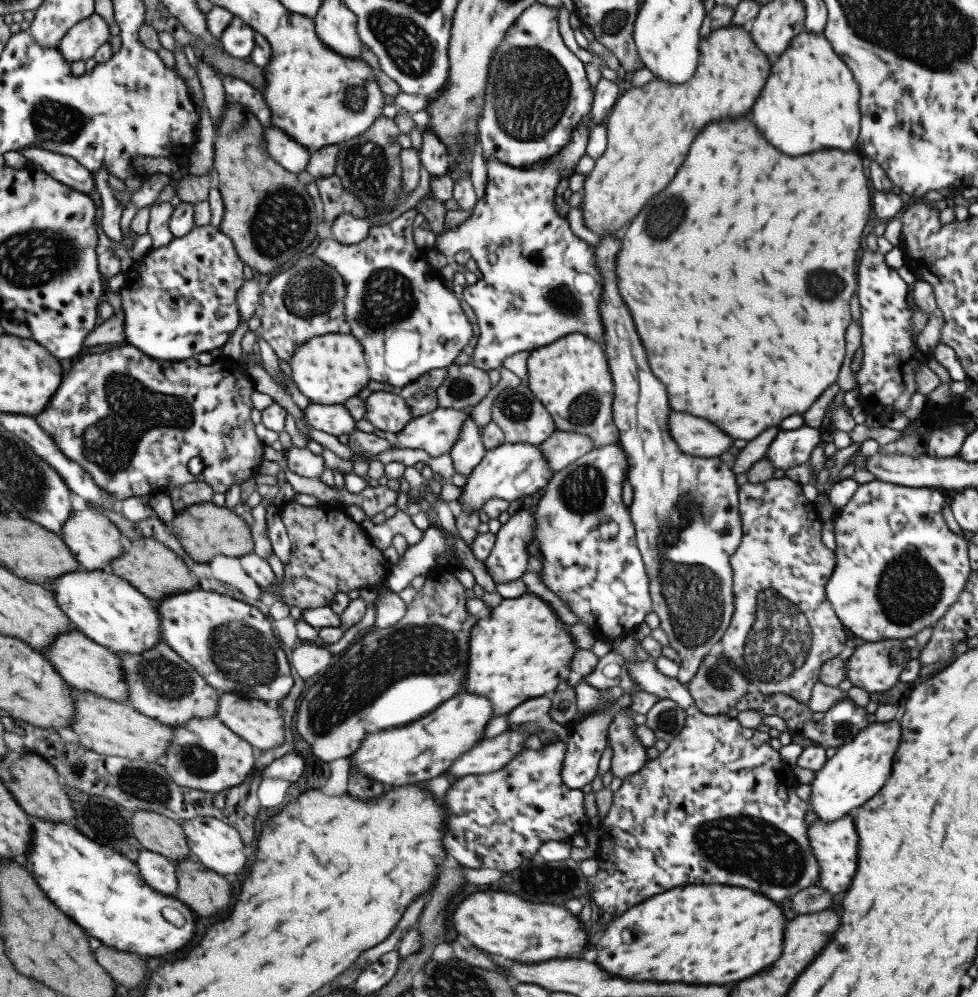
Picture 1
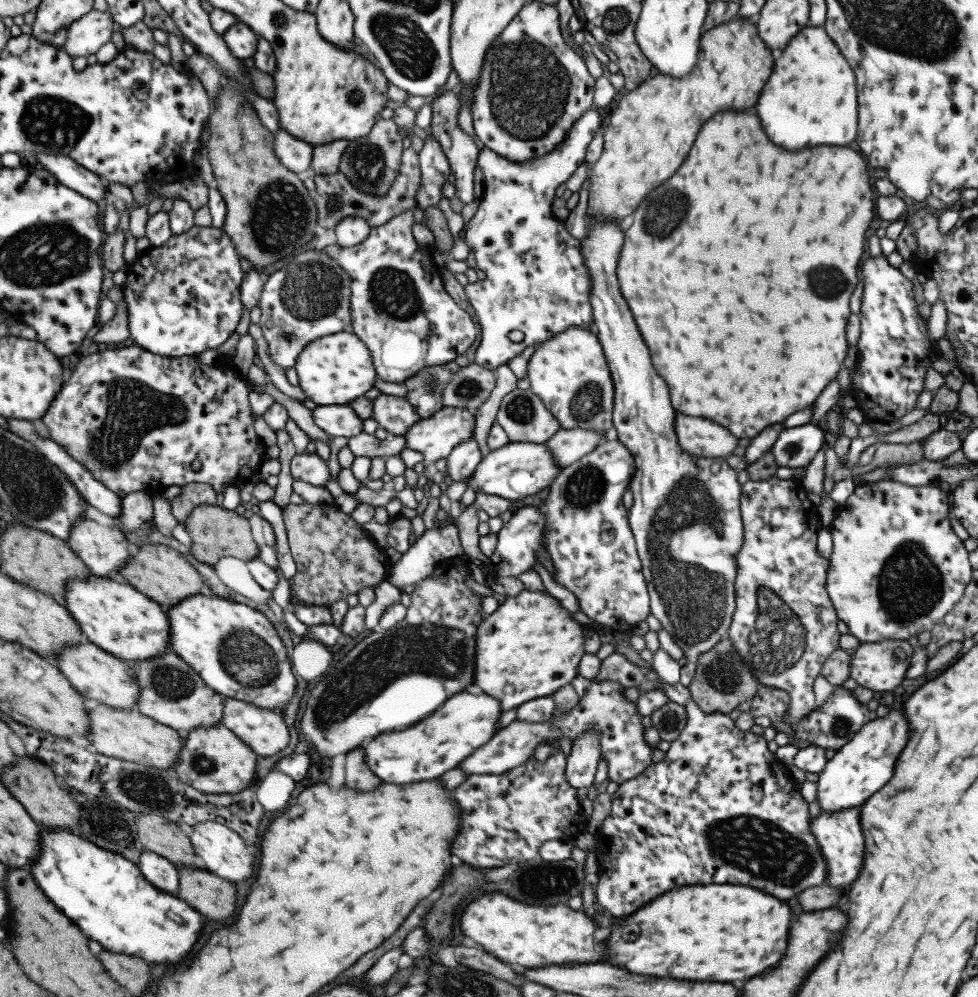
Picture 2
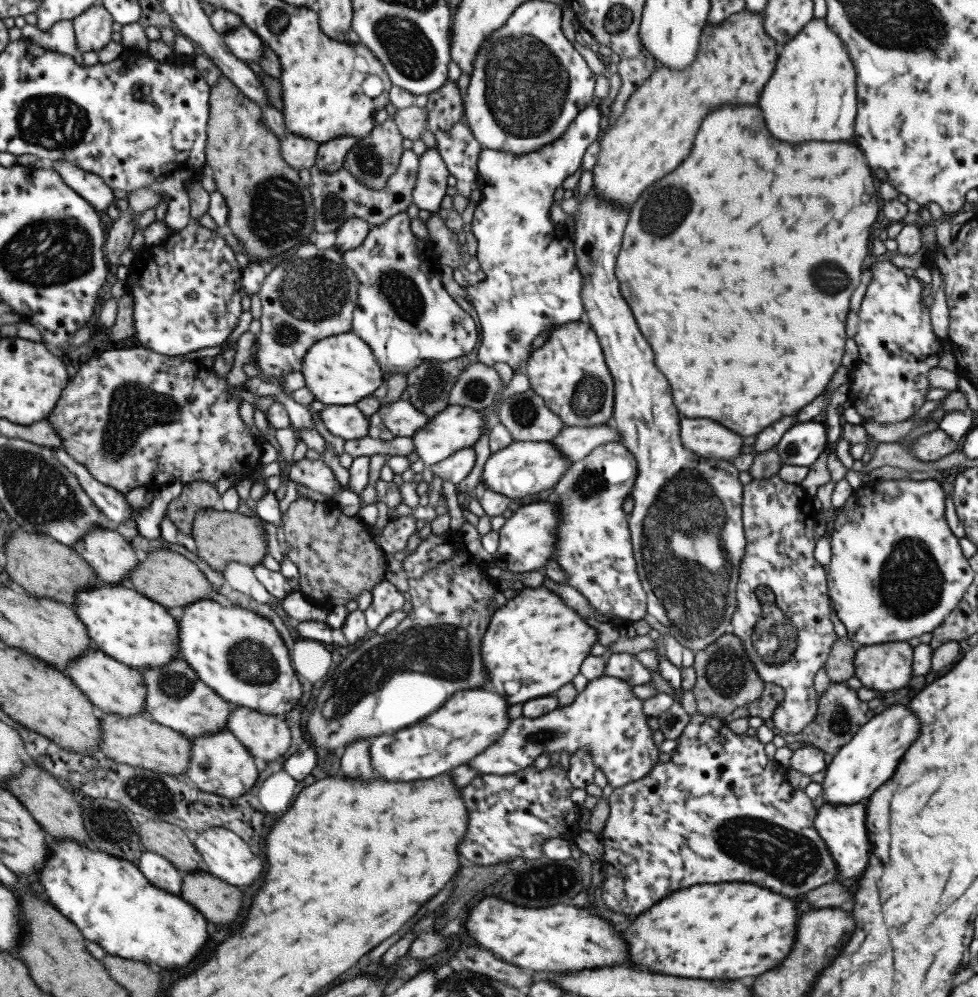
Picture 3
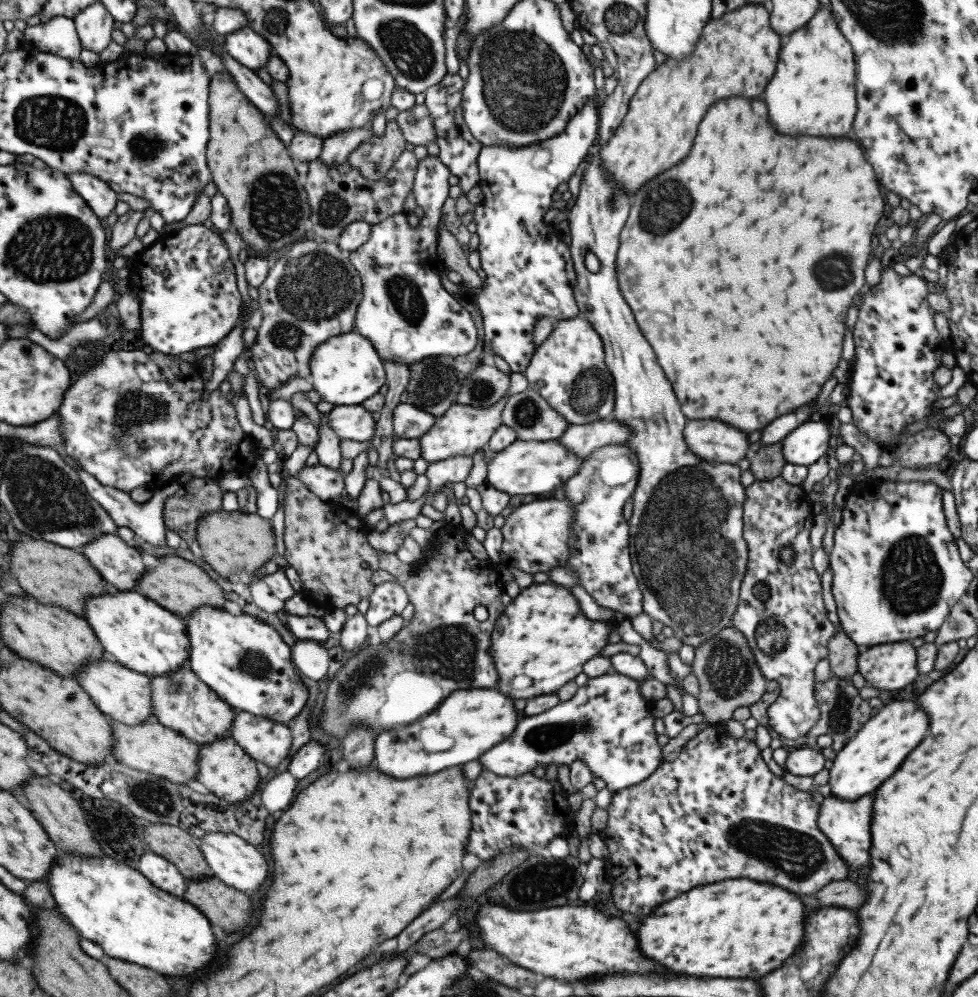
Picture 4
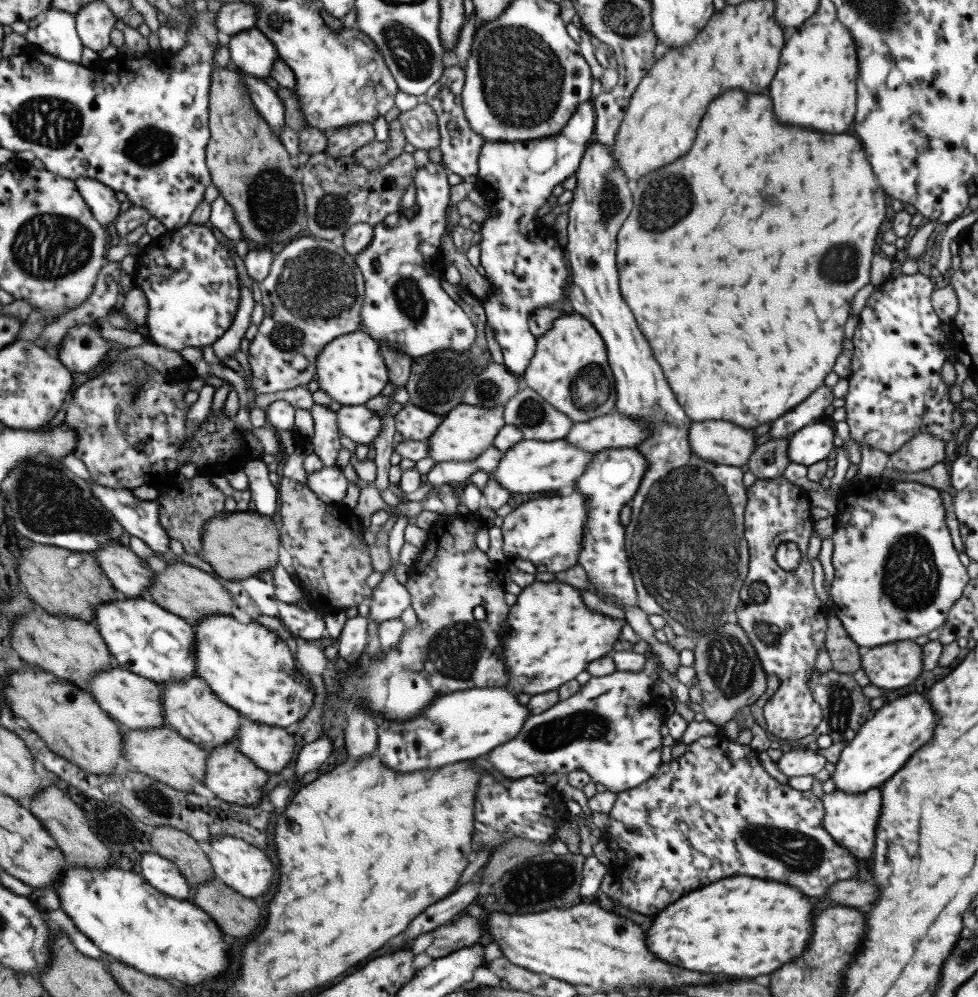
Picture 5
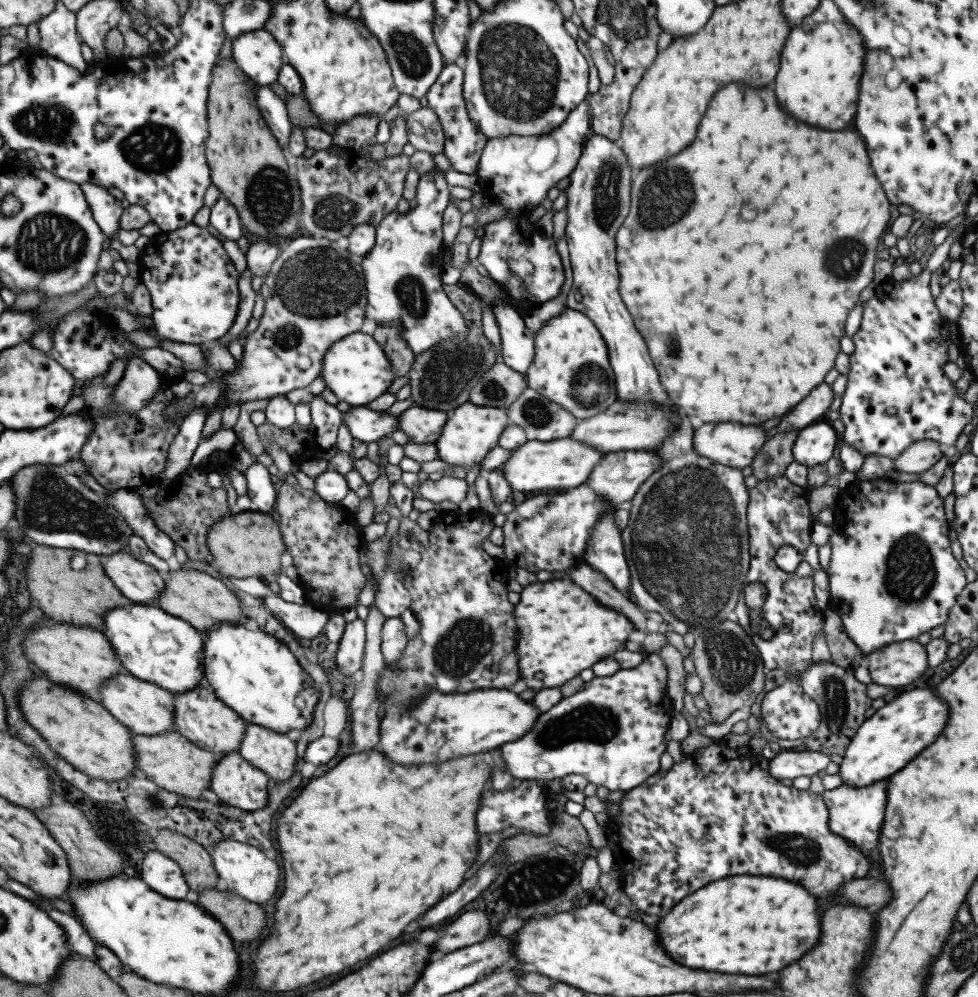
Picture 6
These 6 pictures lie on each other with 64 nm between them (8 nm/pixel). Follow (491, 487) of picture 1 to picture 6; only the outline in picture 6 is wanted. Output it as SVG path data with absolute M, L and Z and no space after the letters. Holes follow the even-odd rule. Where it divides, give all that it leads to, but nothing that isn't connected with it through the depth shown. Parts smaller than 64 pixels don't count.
M572 437L559 438L550 442L527 440L520 448L512 450L512 457L506 461L500 474L514 490L528 492L542 488L575 489L586 483L595 466L599 464L605 452L585 445Z

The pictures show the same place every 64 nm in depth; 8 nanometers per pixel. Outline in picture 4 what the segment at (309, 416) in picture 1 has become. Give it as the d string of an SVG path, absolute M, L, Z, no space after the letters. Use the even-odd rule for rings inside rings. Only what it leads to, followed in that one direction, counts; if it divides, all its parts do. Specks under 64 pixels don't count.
M361 404L334 406L327 415L332 430L341 440L366 442L374 436L377 422Z

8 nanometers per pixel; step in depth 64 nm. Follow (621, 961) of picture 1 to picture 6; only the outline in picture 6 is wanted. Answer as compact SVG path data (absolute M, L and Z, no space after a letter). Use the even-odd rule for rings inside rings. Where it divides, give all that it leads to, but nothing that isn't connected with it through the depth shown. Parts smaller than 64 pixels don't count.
M726 877L676 903L660 916L656 932L664 952L688 968L758 976L776 972L814 948L820 940L820 906L816 896L784 878Z

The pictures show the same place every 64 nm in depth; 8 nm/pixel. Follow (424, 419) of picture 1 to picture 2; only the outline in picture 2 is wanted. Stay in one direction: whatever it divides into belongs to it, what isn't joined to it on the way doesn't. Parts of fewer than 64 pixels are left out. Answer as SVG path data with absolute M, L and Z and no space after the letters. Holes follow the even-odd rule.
M444 407L432 416L421 418L416 424L413 424L412 428L405 434L405 441L408 448L416 450L424 456L422 462L431 472L434 462L440 458L447 458L453 448L472 438L474 429L475 416L473 411L458 407Z

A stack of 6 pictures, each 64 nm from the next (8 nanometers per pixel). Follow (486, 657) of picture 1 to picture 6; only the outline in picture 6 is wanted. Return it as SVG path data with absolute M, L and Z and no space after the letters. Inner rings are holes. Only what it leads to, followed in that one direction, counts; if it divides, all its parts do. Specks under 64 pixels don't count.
M572 579L537 581L523 587L520 596L513 613L521 634L516 650L520 681L526 683L526 690L561 688L595 662L612 657L637 630L626 615L602 605Z

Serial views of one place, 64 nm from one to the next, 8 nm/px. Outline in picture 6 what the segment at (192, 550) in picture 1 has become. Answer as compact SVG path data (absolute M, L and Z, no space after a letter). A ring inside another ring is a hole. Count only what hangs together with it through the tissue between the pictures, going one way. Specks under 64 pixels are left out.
M244 510L217 520L208 531L207 545L211 552L211 562L215 561L216 569L222 576L250 578L256 576L264 580L270 574L280 574L282 554L287 551L278 519L275 515Z

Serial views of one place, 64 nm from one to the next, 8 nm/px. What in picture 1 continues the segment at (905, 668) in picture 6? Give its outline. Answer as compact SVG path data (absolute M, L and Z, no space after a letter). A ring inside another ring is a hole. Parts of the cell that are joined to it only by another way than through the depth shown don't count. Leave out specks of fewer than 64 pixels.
M886 639L878 642L860 642L846 658L846 678L854 687L868 693L885 693L900 679L900 673L911 659L912 649L905 639Z

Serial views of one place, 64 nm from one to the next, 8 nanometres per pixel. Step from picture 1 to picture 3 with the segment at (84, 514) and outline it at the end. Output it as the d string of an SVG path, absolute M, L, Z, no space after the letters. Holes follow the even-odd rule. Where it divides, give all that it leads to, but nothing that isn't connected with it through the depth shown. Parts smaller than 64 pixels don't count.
M95 526L89 530L72 548L94 569L97 578L103 583L129 585L133 570L139 565L135 548L118 532Z

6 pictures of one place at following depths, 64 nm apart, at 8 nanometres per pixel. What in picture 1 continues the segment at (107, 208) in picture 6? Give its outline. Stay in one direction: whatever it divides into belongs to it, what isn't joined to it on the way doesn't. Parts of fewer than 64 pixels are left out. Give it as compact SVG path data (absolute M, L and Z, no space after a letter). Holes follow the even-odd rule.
M27 146L19 152L32 161L34 165L42 166L43 171L58 182L84 194L90 195L91 192L94 192L95 178L85 166L82 166L74 158L33 146Z

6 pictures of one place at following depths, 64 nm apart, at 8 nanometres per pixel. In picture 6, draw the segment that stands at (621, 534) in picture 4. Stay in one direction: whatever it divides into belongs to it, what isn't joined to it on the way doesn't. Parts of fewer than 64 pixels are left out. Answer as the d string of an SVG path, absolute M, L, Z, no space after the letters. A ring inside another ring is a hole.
M622 450L608 452L605 453L605 456L602 457L602 460L592 471L592 475L584 483L590 485L598 496L604 498L603 501L607 504L607 512L593 526L581 563L591 566L604 574L627 597L632 595L629 566L628 562L626 562L627 556L624 556L622 530L615 525L615 512L617 506L620 503L630 501L640 486L662 465L662 457L654 451Z

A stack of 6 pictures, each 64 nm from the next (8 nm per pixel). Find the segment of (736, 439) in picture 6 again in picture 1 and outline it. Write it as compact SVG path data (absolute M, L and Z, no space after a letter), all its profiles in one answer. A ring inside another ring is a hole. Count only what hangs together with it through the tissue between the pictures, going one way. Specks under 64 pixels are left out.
M671 410L668 426L679 449L687 455L712 458L733 451L734 439L704 418Z

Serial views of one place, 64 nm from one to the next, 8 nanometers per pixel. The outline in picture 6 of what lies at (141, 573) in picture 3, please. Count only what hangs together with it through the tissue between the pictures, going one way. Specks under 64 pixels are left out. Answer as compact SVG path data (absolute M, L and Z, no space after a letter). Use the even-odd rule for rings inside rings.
M190 566L170 570L169 576L165 581L165 589L159 594L157 605L168 614L184 619L199 631L212 630L213 626L218 626L221 622L239 624L242 616L246 615L237 594L220 578L194 570Z

